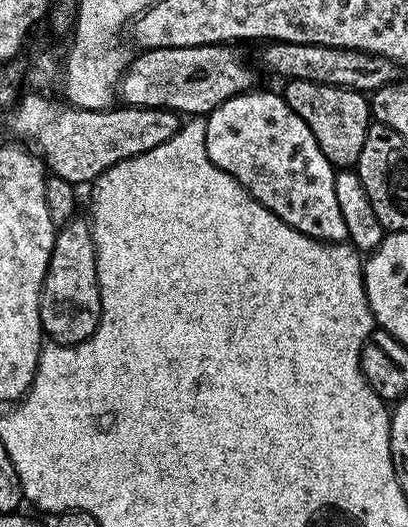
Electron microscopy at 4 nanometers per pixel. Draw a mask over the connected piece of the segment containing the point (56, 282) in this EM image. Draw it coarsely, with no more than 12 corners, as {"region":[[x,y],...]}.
{"region":[[88,218],[60,224],[41,286],[41,330],[89,339],[101,320]]}

